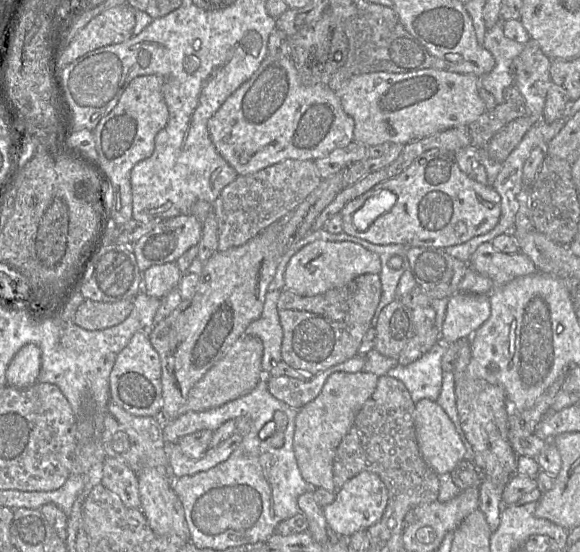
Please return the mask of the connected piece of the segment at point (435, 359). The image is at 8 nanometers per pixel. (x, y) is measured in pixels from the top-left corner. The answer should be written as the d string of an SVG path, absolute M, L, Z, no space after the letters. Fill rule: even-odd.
M437 343L416 361L402 366L397 364L386 373L387 376L400 380L416 404L421 399L436 401L441 392L443 371L441 360L450 344Z

